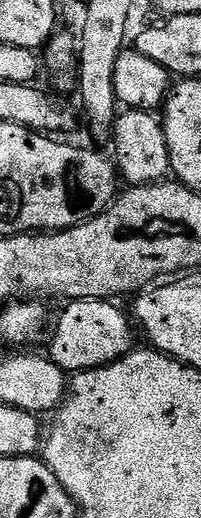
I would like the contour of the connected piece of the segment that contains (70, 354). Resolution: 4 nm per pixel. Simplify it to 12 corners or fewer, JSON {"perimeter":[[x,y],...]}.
{"perimeter":[[73,300],[48,335],[66,372],[134,349],[130,315],[109,300]]}

